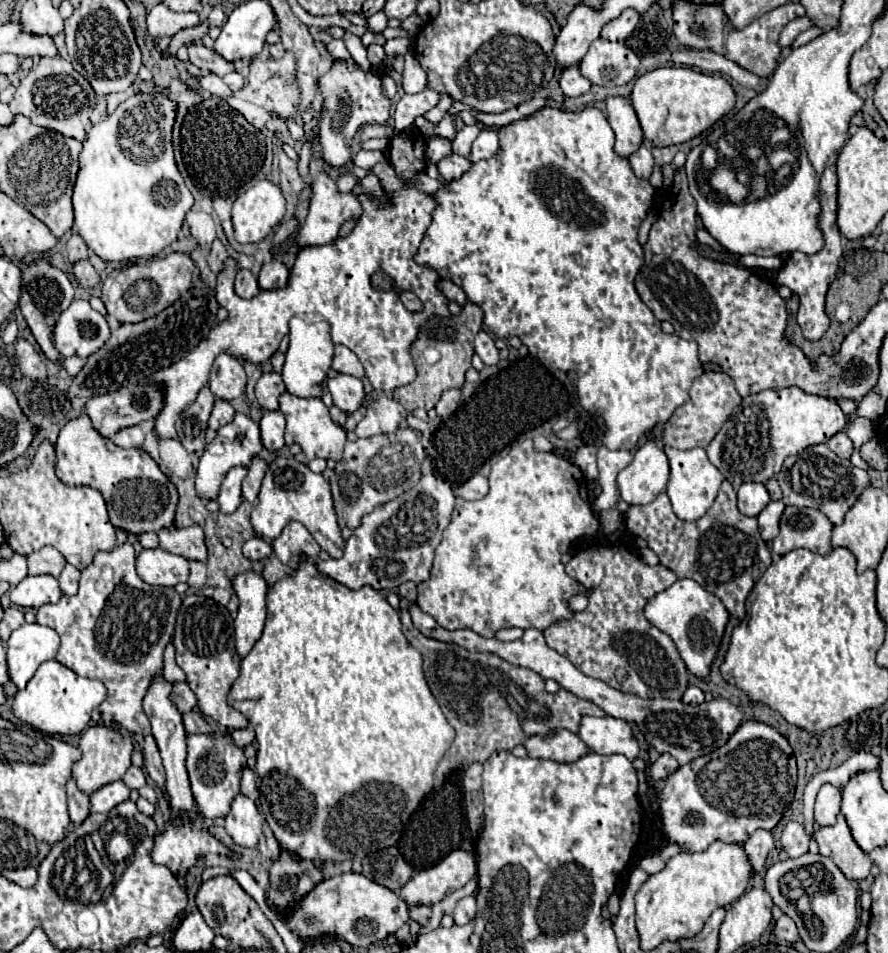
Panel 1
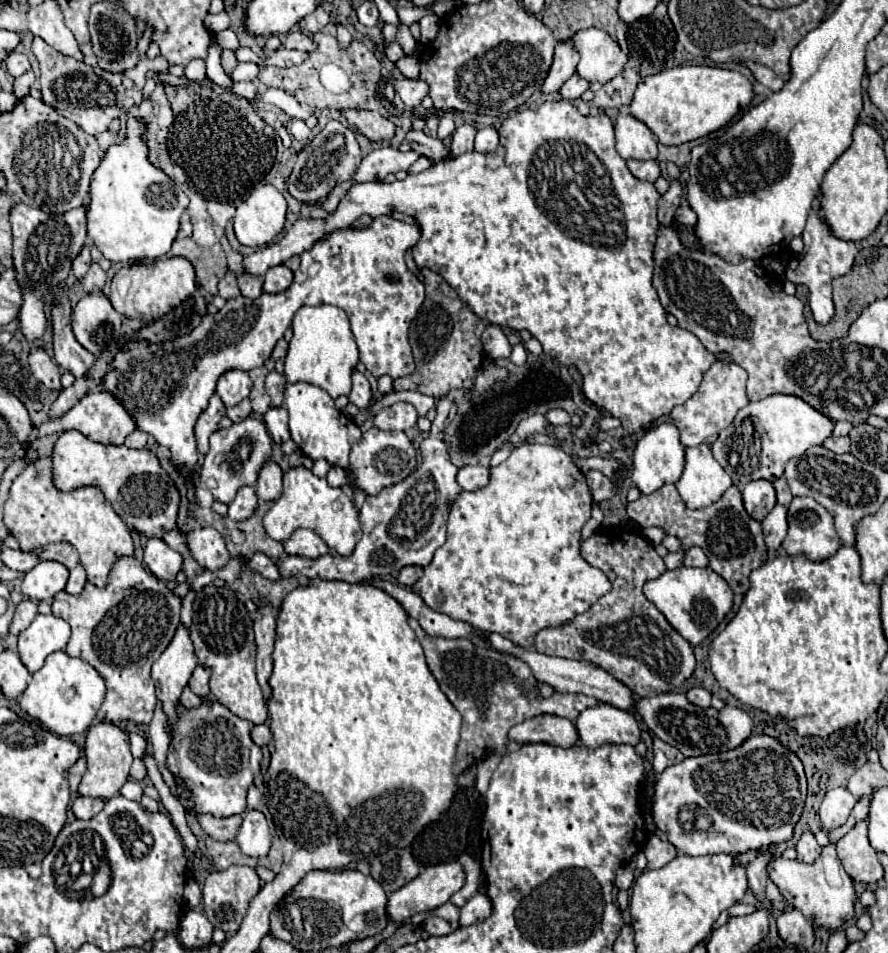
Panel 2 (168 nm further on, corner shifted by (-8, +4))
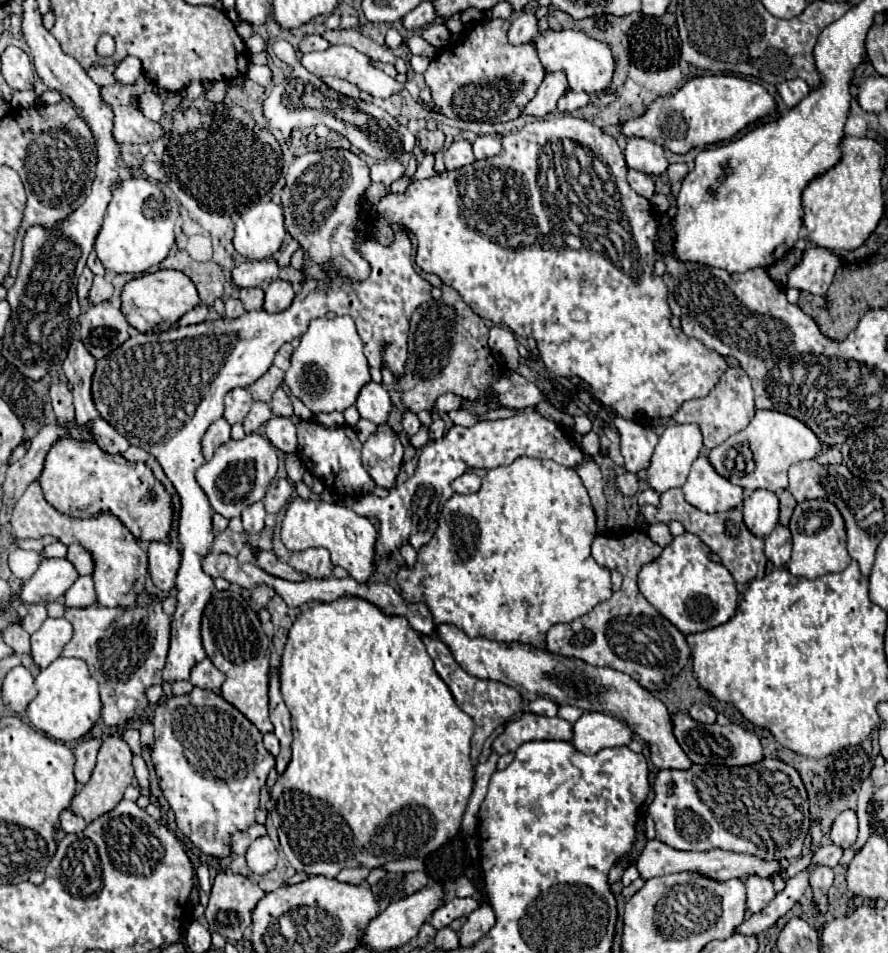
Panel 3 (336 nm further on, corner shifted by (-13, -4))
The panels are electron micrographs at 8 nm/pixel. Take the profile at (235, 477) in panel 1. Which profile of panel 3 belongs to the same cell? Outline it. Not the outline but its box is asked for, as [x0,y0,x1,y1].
[242,502,266,536]

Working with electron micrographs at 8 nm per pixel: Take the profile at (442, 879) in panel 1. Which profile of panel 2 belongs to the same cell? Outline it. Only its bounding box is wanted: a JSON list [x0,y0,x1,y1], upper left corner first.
[387,860,467,922]

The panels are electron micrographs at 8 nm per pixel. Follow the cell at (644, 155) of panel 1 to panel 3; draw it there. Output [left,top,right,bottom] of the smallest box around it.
[628,170,654,198]

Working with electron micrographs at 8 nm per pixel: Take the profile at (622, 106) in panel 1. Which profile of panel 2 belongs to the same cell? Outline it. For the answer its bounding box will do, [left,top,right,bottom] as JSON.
[615,114,657,160]

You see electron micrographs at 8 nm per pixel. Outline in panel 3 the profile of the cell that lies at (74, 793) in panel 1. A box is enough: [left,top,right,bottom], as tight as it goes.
[74,738,102,784]

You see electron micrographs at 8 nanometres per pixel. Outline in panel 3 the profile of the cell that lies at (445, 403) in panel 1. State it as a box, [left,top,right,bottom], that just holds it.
[430,416,446,440]

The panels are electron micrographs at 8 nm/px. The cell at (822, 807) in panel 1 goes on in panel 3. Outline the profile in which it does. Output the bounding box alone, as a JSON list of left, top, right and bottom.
[830,810,858,850]

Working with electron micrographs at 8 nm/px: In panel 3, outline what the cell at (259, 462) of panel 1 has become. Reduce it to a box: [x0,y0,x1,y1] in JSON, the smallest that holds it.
[264,478,292,514]

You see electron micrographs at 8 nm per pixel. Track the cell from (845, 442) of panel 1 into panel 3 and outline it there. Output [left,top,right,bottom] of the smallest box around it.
[816,448,842,464]

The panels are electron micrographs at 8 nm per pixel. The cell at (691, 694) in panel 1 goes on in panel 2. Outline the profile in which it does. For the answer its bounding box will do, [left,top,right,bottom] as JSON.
[687,686,711,708]

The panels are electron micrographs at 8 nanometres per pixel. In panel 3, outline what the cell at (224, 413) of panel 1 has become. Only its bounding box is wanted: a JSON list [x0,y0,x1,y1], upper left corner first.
[242,402,272,434]

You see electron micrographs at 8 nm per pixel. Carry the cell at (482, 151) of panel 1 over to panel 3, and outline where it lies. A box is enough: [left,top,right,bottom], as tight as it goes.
[472,136,500,160]

